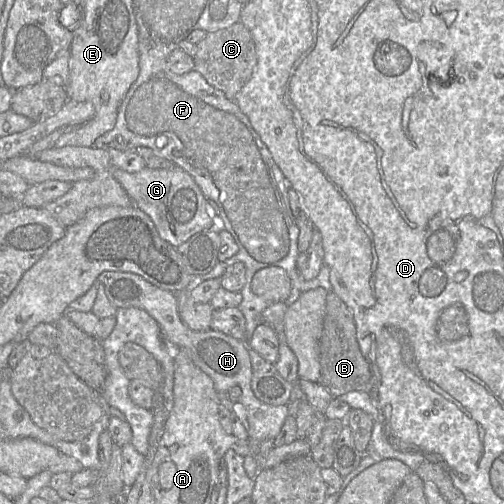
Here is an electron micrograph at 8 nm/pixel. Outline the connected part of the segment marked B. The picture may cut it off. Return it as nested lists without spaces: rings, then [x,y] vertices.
[[[332,291],[326,297],[325,316],[319,339],[321,375],[318,384],[324,386],[333,398],[351,391],[369,393],[372,389],[369,365],[362,356],[357,339],[352,312]]]

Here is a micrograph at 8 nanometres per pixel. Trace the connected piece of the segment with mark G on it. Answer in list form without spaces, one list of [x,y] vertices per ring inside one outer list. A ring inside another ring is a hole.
[[[178,166],[169,169],[148,167],[134,173],[112,168],[112,175],[127,192],[133,204],[153,221],[160,237],[178,247],[193,235],[210,230],[215,211],[208,204],[193,177]]]

